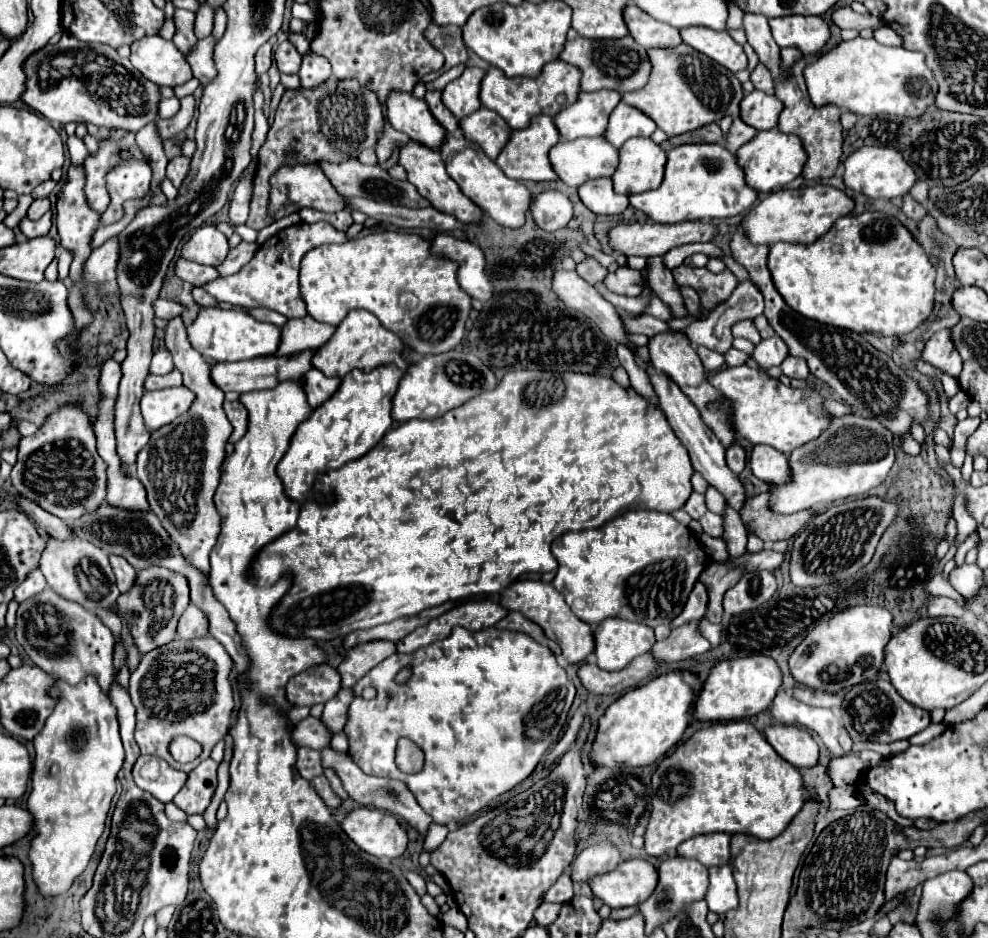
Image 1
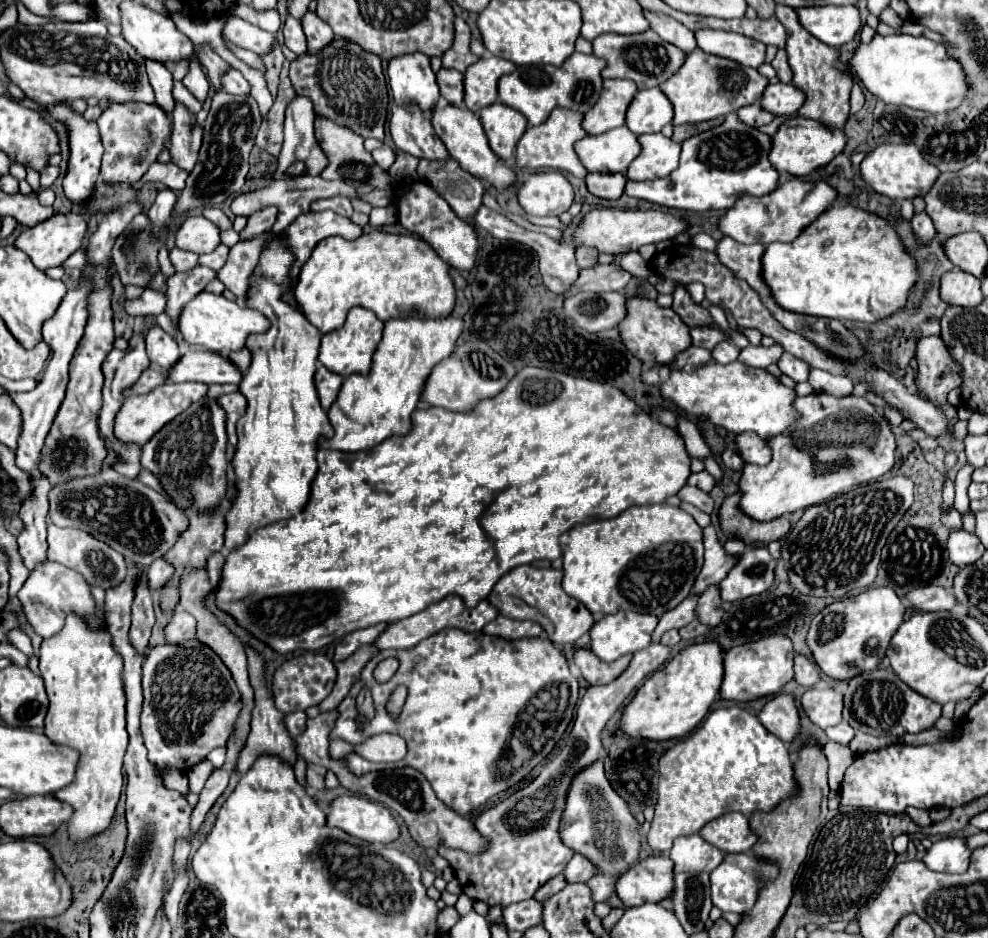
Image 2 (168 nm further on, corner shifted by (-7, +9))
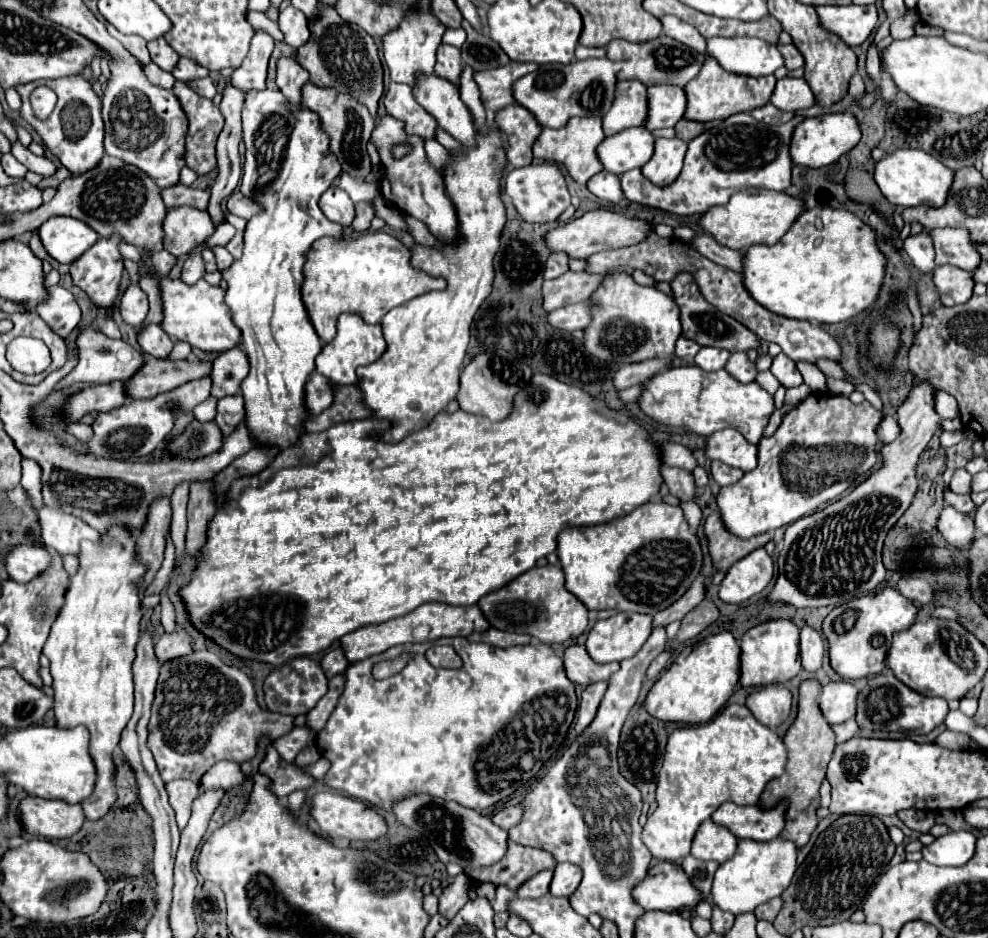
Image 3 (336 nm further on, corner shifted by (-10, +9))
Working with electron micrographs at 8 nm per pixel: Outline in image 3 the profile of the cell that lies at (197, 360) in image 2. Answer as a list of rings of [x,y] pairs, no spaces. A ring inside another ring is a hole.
[[[147,358],[143,366],[125,382],[127,396],[133,400],[153,398],[161,392],[169,392],[189,380],[207,376],[211,372],[211,364],[201,360],[157,360]]]

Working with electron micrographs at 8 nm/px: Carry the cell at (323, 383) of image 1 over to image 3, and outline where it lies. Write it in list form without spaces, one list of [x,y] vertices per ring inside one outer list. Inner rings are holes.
[[[313,372],[305,384],[305,408],[311,416],[321,414],[333,402],[333,392],[329,388],[329,380],[317,372]]]

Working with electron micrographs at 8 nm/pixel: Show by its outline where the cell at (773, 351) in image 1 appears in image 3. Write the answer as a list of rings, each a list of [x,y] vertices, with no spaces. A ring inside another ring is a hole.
[[[735,352],[735,354],[731,354],[729,360],[727,360],[725,370],[727,370],[735,380],[739,380],[739,382],[743,382],[743,384],[753,382],[755,376],[757,376],[757,368],[755,368],[755,364],[749,362],[749,360],[747,360],[747,354],[743,354],[743,352]]]

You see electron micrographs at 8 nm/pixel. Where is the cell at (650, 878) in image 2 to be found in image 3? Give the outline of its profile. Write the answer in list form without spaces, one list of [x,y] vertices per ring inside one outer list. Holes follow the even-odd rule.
[[[657,862],[647,878],[635,886],[633,898],[645,908],[645,910],[663,910],[663,912],[681,912],[685,908],[695,908],[703,898],[699,898],[699,890],[691,886],[691,880],[687,878],[685,870],[677,862]]]

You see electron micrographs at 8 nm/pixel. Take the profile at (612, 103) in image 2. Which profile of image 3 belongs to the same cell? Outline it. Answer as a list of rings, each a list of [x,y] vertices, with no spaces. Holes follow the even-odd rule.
[[[639,80],[617,82],[615,102],[603,118],[605,136],[613,136],[625,128],[643,126],[647,122],[647,86]]]

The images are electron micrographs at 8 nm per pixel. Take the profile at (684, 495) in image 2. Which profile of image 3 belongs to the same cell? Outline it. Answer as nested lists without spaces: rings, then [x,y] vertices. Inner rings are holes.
[[[661,466],[661,476],[667,482],[673,496],[679,500],[693,500],[695,496],[695,482],[691,472],[673,466]]]

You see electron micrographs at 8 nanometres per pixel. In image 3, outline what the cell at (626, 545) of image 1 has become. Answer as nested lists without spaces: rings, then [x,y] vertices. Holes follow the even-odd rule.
[[[645,502],[631,514],[613,518],[605,524],[565,528],[557,538],[557,556],[565,572],[565,588],[575,594],[589,610],[621,610],[657,614],[671,606],[679,596],[687,592],[701,568],[701,546],[691,532],[683,510],[665,502]]]

